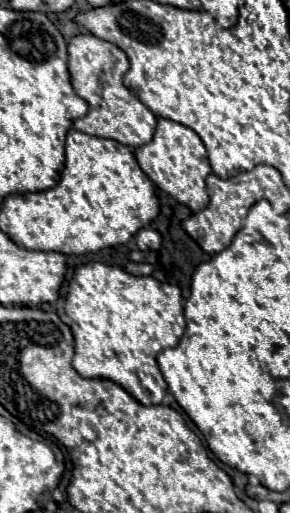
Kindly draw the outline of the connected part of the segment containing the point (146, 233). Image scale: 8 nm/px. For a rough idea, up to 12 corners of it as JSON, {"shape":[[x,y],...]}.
{"shape":[[143,228],[137,232],[139,250],[151,252],[161,248],[157,230]]}

